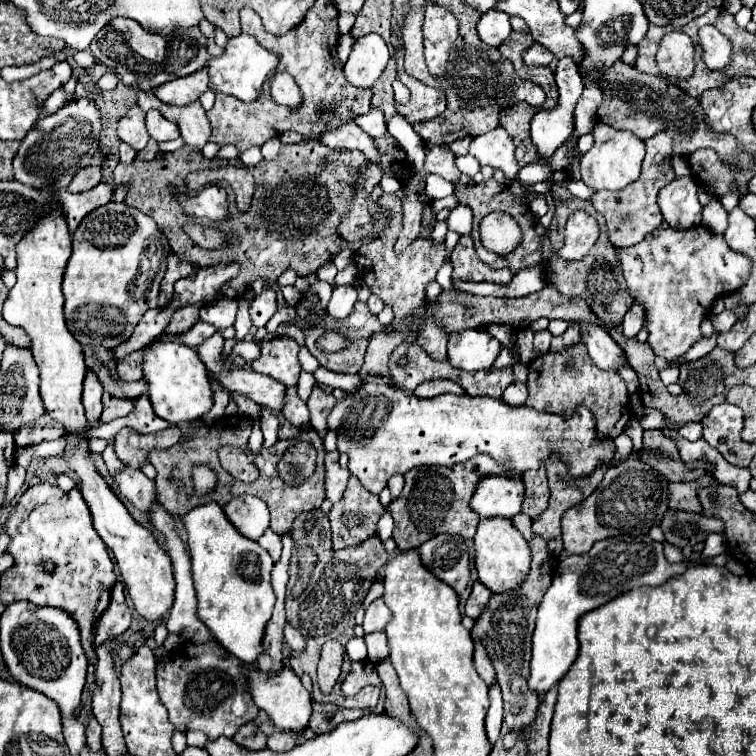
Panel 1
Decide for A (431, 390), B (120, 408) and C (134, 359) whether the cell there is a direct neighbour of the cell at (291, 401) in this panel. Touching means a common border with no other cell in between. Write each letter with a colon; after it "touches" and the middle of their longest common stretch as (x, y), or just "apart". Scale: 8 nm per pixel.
A: apart
B: apart
C: apart

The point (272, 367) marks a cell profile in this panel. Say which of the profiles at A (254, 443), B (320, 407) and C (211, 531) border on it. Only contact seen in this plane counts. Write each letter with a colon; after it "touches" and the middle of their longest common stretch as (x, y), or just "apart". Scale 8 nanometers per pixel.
A: apart
B: apart
C: apart

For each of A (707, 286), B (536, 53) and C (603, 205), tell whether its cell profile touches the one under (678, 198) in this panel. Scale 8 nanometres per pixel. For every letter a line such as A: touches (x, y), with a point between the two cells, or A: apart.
A: touches (684, 229)
B: apart
C: touches (657, 200)

